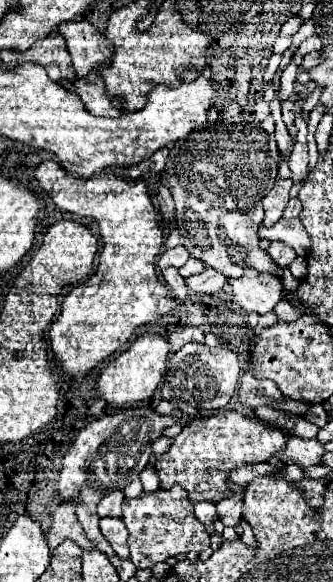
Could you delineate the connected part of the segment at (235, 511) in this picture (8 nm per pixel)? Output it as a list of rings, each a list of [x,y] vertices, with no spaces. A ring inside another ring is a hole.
[[[230,479],[227,480],[227,484],[235,495],[226,497],[226,499],[220,501],[216,507],[218,507],[218,513],[220,513],[220,521],[222,521],[224,525],[234,527],[234,525],[240,521],[240,517],[242,517],[242,496],[245,488],[234,485]]]

